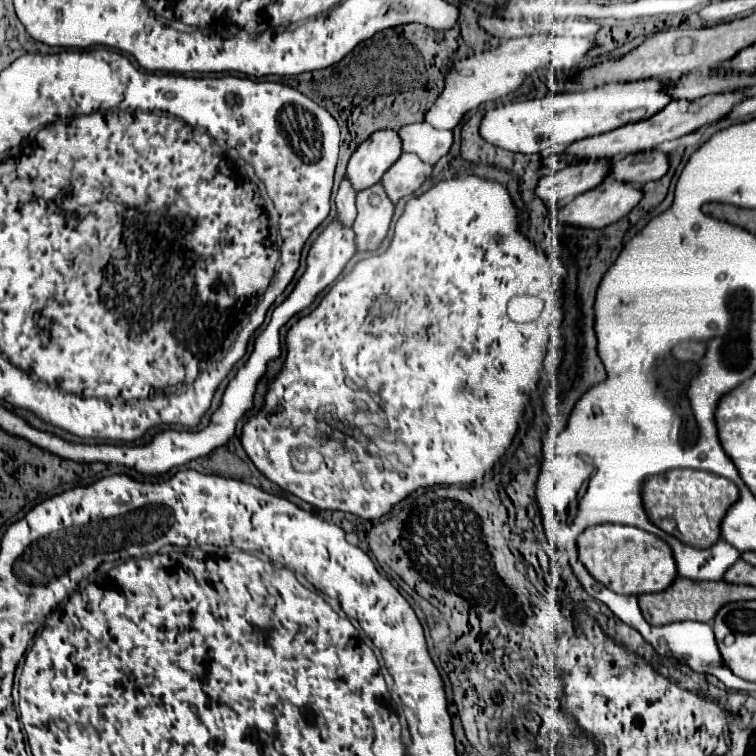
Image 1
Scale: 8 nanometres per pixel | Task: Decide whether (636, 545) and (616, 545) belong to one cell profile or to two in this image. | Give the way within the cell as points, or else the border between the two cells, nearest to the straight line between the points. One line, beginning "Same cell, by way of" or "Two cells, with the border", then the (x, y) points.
Same cell, by way of (626, 551)

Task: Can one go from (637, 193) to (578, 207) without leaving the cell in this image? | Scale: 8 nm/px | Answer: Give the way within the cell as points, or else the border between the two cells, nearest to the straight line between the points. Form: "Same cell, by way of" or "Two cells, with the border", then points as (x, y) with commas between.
Same cell, by way of (601, 201), (589, 212)

